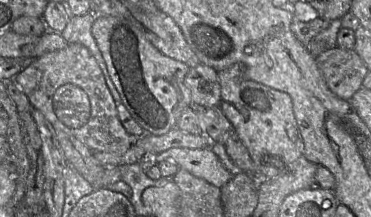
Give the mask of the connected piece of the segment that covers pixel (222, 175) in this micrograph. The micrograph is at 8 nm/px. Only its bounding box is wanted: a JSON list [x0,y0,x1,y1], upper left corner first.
[155,147,232,188]

